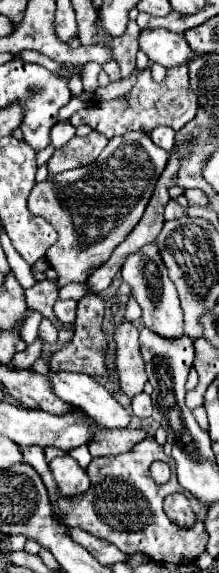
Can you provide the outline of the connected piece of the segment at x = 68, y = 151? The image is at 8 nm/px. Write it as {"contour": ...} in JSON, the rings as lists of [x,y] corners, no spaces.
{"contour":[[[89,133],[87,137],[73,137],[65,147],[55,149],[53,157],[47,161],[49,175],[57,175],[73,167],[83,167],[83,165],[93,163],[105,145],[107,145],[107,137],[103,137],[103,133]]]}

